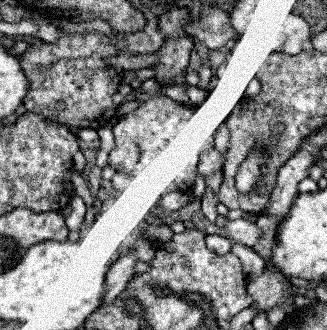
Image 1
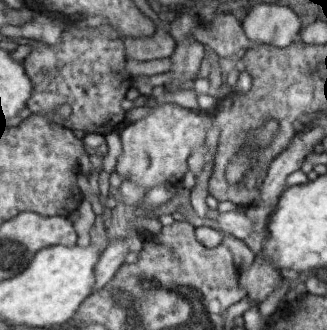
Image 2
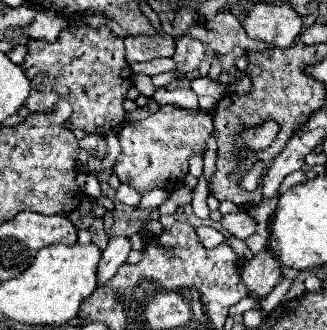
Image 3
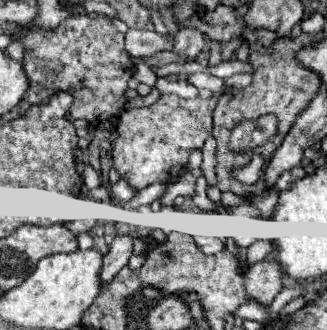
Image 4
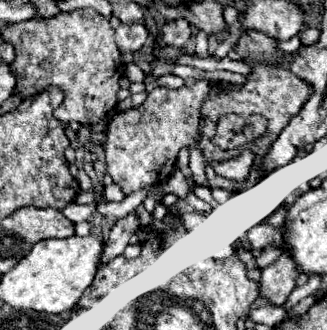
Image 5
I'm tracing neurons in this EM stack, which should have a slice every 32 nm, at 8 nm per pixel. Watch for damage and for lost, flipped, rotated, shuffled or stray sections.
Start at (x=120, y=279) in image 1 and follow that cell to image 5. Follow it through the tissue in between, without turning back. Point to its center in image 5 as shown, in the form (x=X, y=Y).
(x=121, y=234)

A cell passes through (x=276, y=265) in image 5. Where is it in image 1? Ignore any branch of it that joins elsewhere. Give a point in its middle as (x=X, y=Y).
(x=270, y=291)

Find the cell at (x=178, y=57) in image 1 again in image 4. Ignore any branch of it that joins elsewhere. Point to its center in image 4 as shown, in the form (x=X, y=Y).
(x=189, y=43)

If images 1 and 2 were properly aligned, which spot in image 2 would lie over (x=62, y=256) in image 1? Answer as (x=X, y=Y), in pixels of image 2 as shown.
(x=71, y=262)

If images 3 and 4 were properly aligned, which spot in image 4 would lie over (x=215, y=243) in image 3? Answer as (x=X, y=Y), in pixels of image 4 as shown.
(x=215, y=250)

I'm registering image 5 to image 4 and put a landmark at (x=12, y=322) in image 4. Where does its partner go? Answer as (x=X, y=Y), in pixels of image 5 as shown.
(x=3, y=303)

